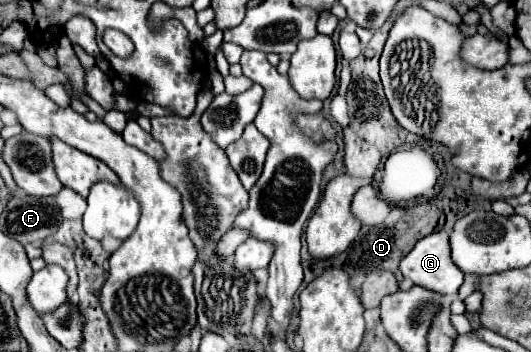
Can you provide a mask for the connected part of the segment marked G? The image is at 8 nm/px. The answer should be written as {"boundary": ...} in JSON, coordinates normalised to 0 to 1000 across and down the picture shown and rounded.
{"boundary":[[[838,653],[793,676],[755,739],[755,778],[785,813],[849,841],[872,807],[872,773],[849,739],[846,665]]]}

